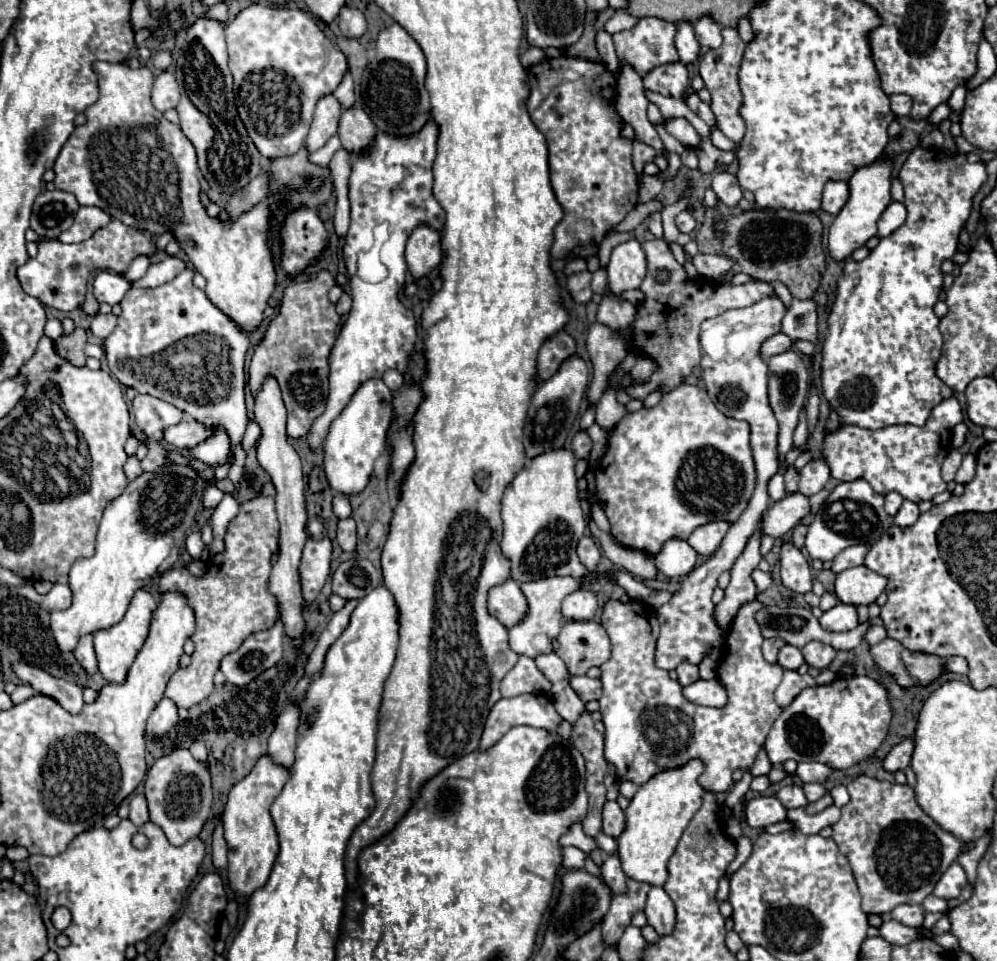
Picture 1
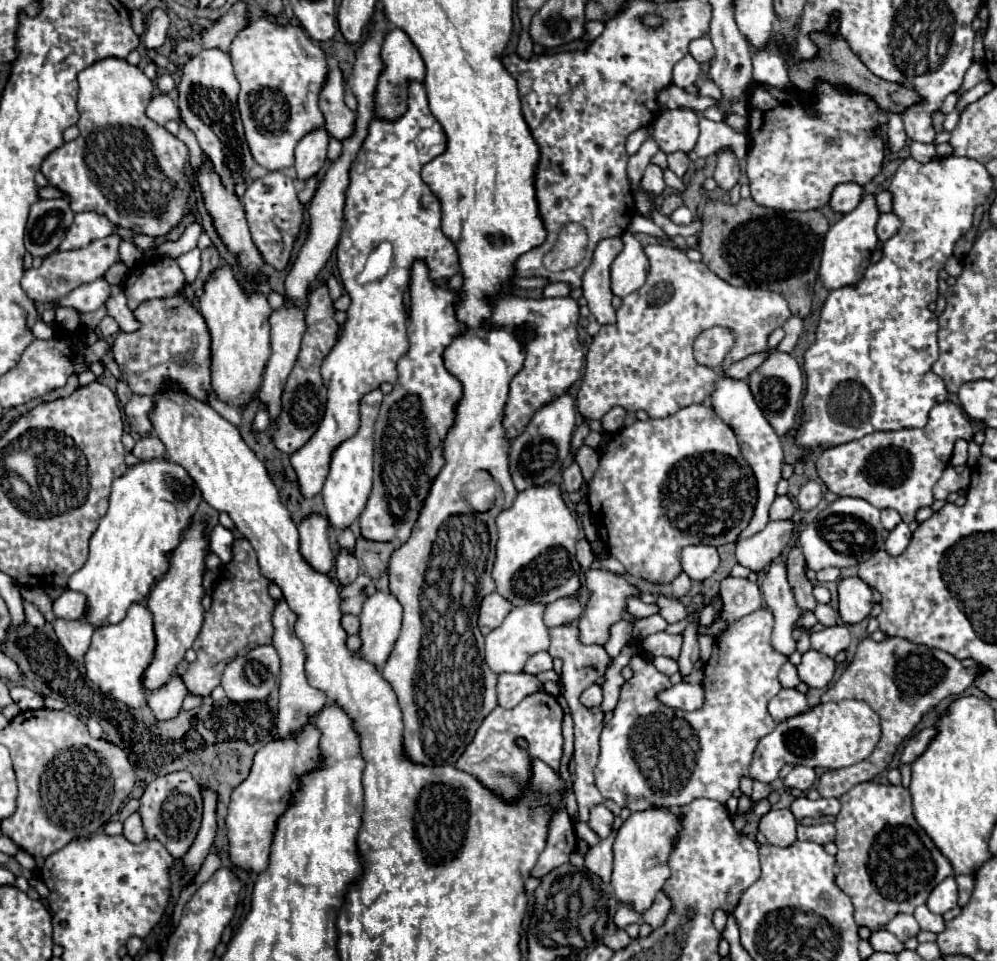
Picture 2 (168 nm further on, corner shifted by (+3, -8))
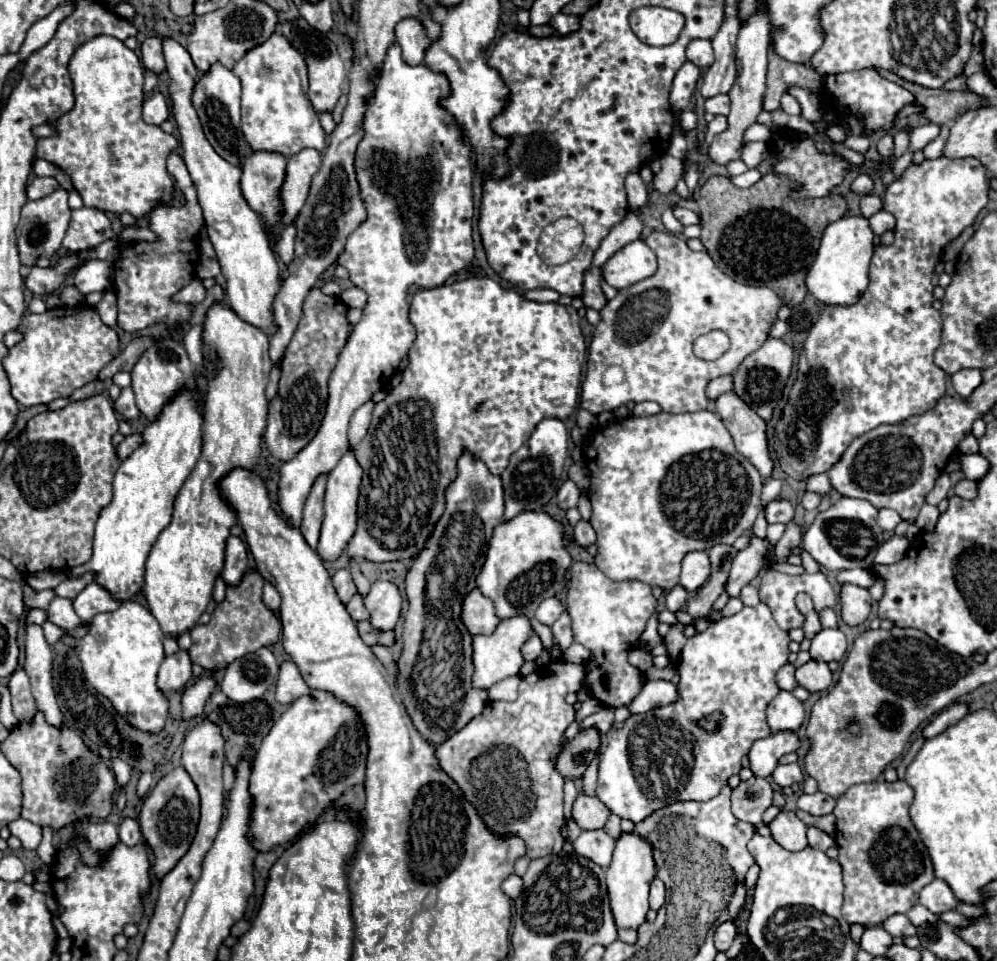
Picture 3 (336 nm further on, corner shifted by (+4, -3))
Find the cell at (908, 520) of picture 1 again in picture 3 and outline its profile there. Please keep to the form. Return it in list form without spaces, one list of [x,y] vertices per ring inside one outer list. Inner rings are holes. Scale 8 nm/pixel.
[[[893,534],[887,542],[883,542],[877,550],[877,556],[875,556],[875,562],[877,564],[893,564],[897,560],[901,560],[909,548],[909,538],[907,536],[897,536]]]

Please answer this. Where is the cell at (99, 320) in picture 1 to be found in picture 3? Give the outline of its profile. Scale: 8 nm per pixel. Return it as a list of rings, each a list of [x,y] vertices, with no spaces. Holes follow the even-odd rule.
[[[105,290],[105,298],[97,304],[97,314],[101,316],[103,324],[115,328],[117,326],[117,298],[111,290]]]

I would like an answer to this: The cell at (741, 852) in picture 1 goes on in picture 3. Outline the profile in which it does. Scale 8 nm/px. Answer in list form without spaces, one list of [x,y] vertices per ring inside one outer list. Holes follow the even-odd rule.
[[[749,778],[747,782],[741,782],[731,796],[733,802],[733,814],[749,824],[759,824],[763,812],[771,806],[773,790],[769,780],[765,778]]]

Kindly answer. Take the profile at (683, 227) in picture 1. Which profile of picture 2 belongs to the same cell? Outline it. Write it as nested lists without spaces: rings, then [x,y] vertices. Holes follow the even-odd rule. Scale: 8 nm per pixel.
[[[680,207],[680,209],[676,209],[676,211],[670,215],[670,219],[672,219],[672,223],[676,223],[676,225],[688,225],[688,223],[694,219],[694,215],[690,213],[688,207]]]

